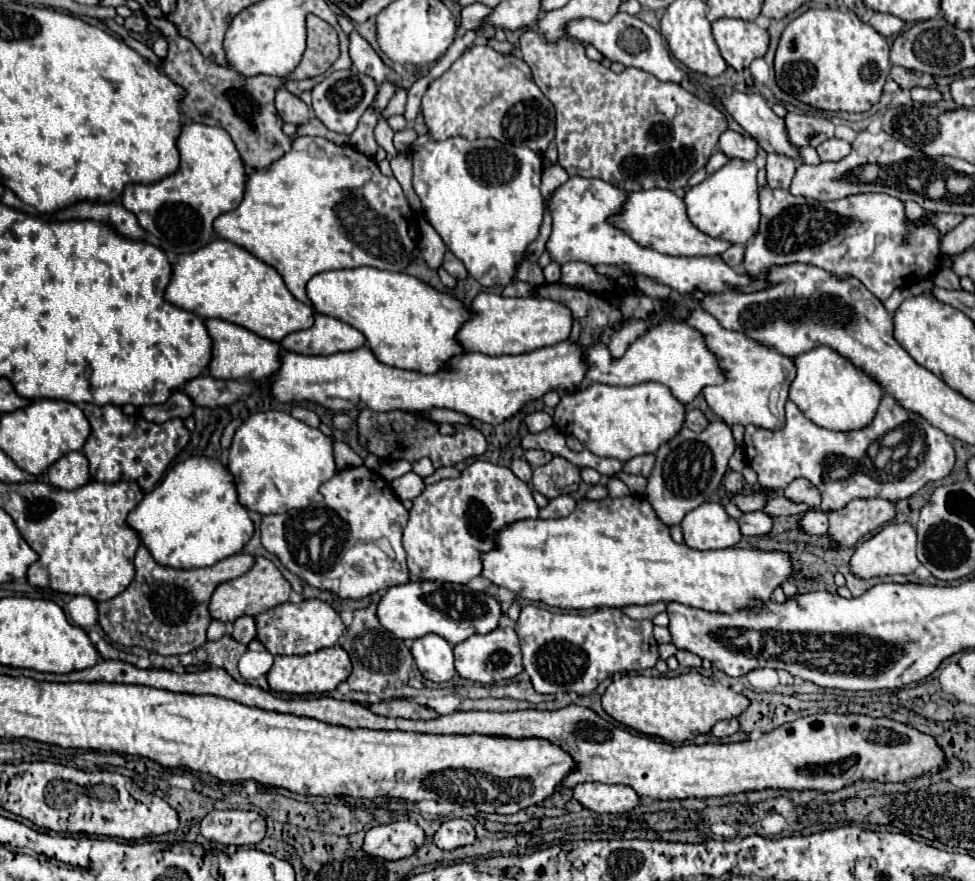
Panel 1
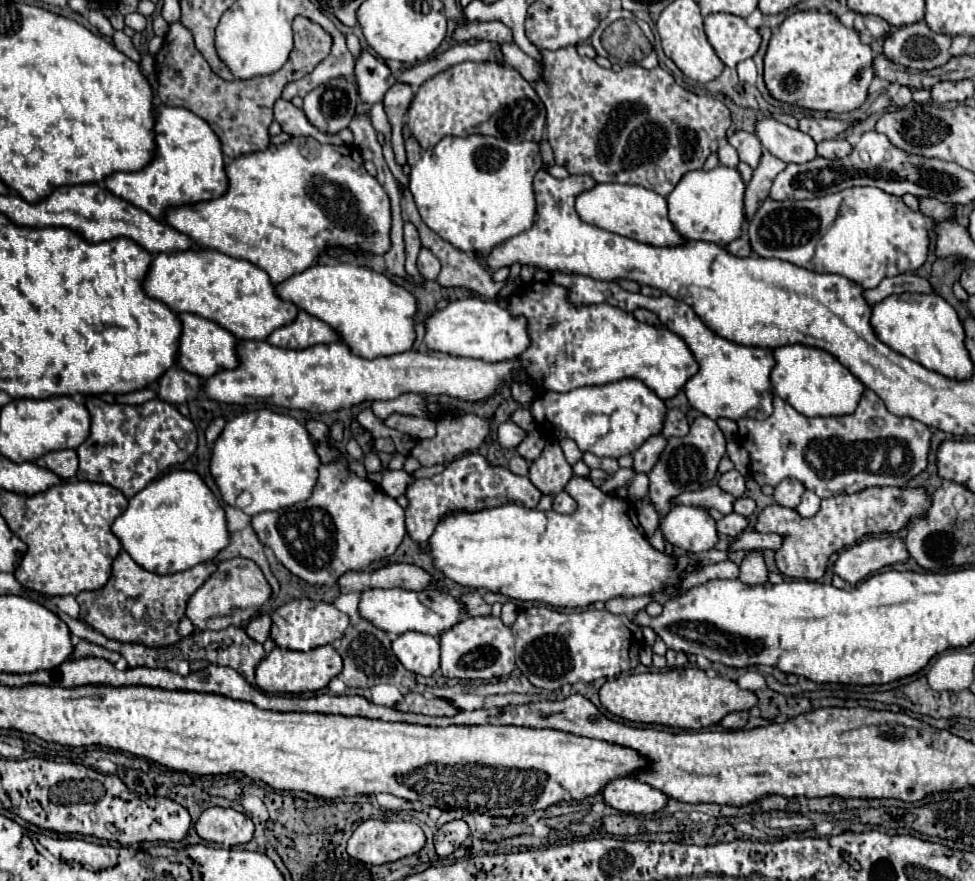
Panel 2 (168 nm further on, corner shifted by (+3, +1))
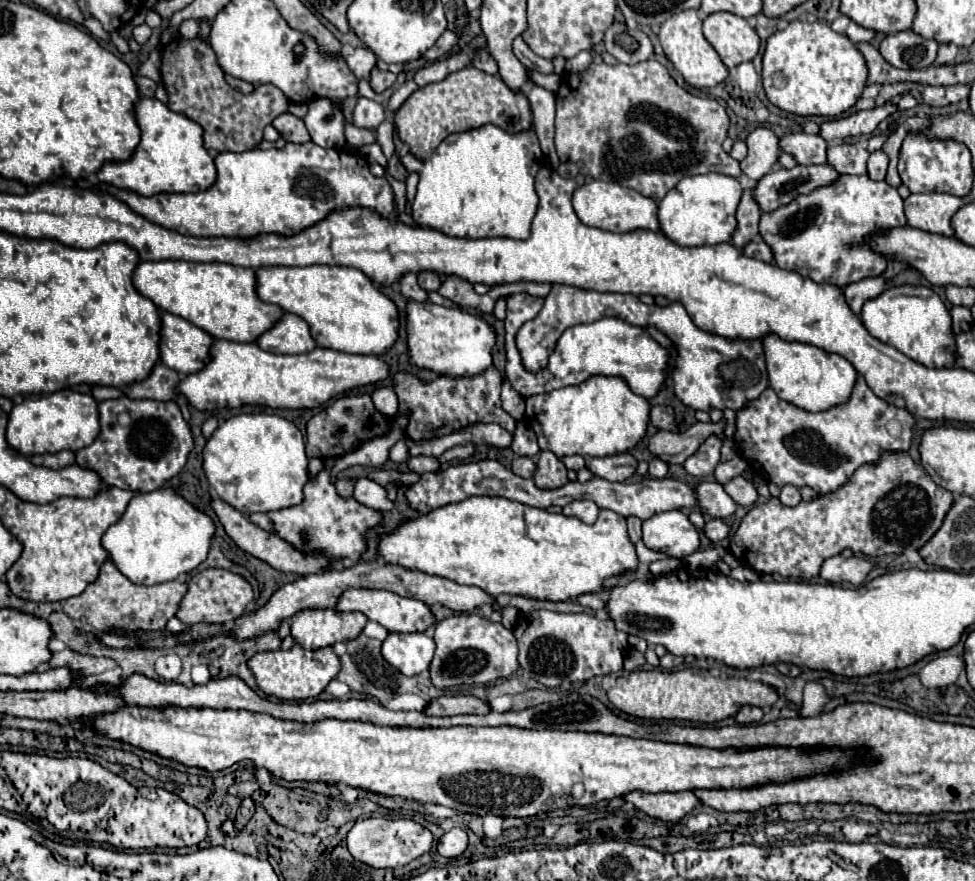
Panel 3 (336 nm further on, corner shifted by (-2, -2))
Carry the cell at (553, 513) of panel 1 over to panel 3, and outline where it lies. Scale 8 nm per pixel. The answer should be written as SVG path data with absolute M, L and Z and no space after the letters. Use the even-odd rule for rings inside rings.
M573 501L563 507L565 515L573 515L583 523L595 523L599 515L599 507L593 501Z

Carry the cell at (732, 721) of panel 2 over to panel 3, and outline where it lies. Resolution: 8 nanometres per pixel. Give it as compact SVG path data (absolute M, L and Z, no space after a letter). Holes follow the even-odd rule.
M745 705L745 707L741 707L741 711L737 713L737 721L739 721L739 723L743 723L743 725L759 723L761 719L763 719L763 711L761 711L761 707Z

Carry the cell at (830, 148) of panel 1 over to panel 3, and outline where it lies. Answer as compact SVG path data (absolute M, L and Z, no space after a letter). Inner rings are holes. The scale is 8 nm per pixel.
M841 143L837 147L827 149L827 163L837 171L837 173L849 173L849 175L865 175L867 173L867 149L851 145L851 143Z

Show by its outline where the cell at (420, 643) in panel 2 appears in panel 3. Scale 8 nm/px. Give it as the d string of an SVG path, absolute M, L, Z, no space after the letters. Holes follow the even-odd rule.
M389 633L381 645L383 659L403 675L417 675L429 669L435 643L425 633Z

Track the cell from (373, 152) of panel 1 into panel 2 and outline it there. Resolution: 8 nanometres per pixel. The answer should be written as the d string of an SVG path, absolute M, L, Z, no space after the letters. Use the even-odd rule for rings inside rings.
M362 50L356 60L356 84L360 88L360 100L370 102L372 106L382 102L386 90L396 84L396 78L384 60L372 56L368 50Z

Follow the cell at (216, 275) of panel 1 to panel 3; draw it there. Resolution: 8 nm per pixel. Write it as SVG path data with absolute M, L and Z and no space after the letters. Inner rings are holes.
M141 261L133 271L133 285L159 309L187 319L213 339L257 341L257 337L271 329L283 315L283 309L263 303L257 297L253 269L229 263Z

